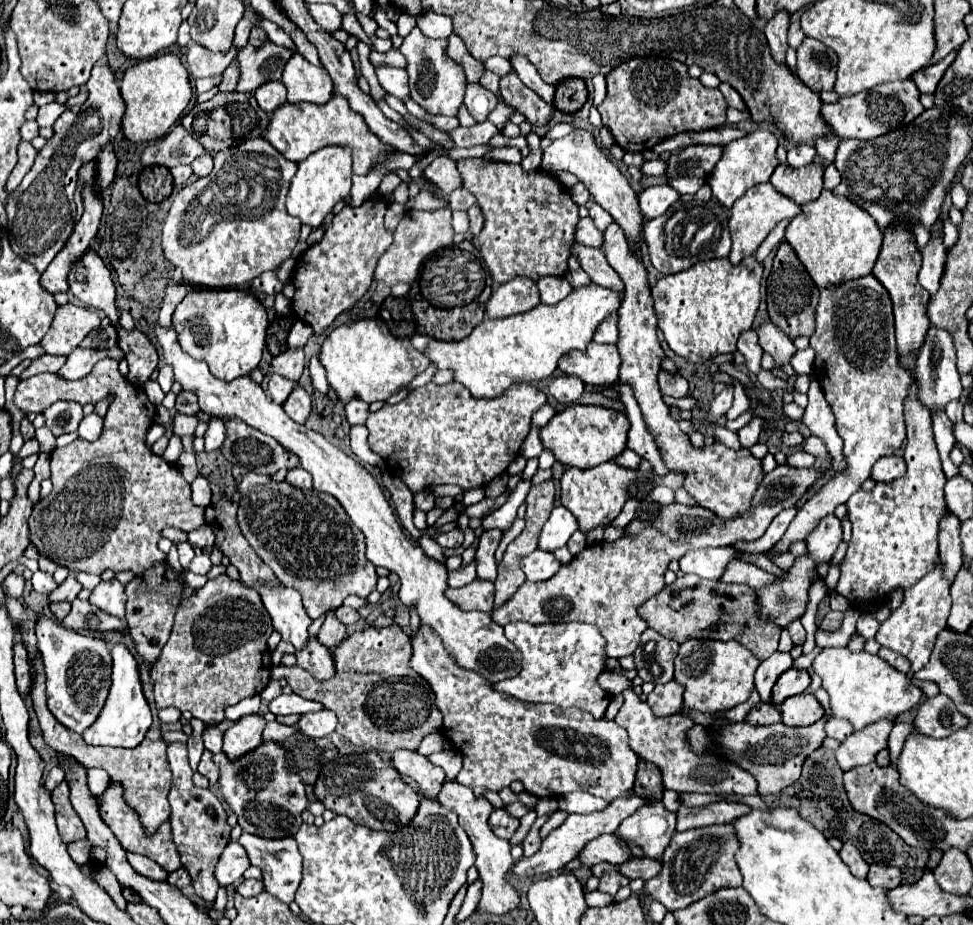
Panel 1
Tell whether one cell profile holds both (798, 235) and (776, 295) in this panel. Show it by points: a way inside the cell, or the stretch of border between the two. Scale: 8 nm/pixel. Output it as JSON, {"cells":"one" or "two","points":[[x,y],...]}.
{"cells":"two","points":[[784,239],[789,241],[791,248],[793,248],[799,260],[807,269],[809,276],[812,277],[815,286],[820,289]]}

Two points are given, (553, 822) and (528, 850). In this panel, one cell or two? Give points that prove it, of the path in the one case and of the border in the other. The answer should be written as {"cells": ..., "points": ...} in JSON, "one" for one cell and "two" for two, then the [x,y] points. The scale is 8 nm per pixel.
{"cells":"two","points":[[542,839],[540,839],[539,837],[540,829],[543,827],[543,824],[545,824],[545,822],[548,820],[548,816]]}

